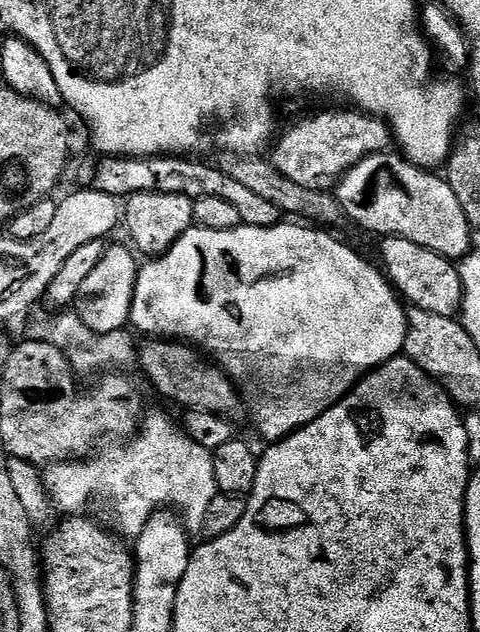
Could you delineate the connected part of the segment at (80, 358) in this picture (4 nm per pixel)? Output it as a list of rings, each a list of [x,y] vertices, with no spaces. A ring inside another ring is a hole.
[[[49,310],[46,311],[47,312],[39,313],[30,322],[27,333],[25,333],[26,339],[57,346],[62,353],[66,354],[71,368],[74,369],[76,373],[83,375],[95,370],[99,372],[108,368],[121,368],[124,367],[123,364],[127,364],[130,361],[132,363],[136,359],[137,344],[134,344],[134,335],[128,329],[95,332],[89,330],[89,328],[81,322],[78,313],[73,310],[59,310],[55,313]]]

